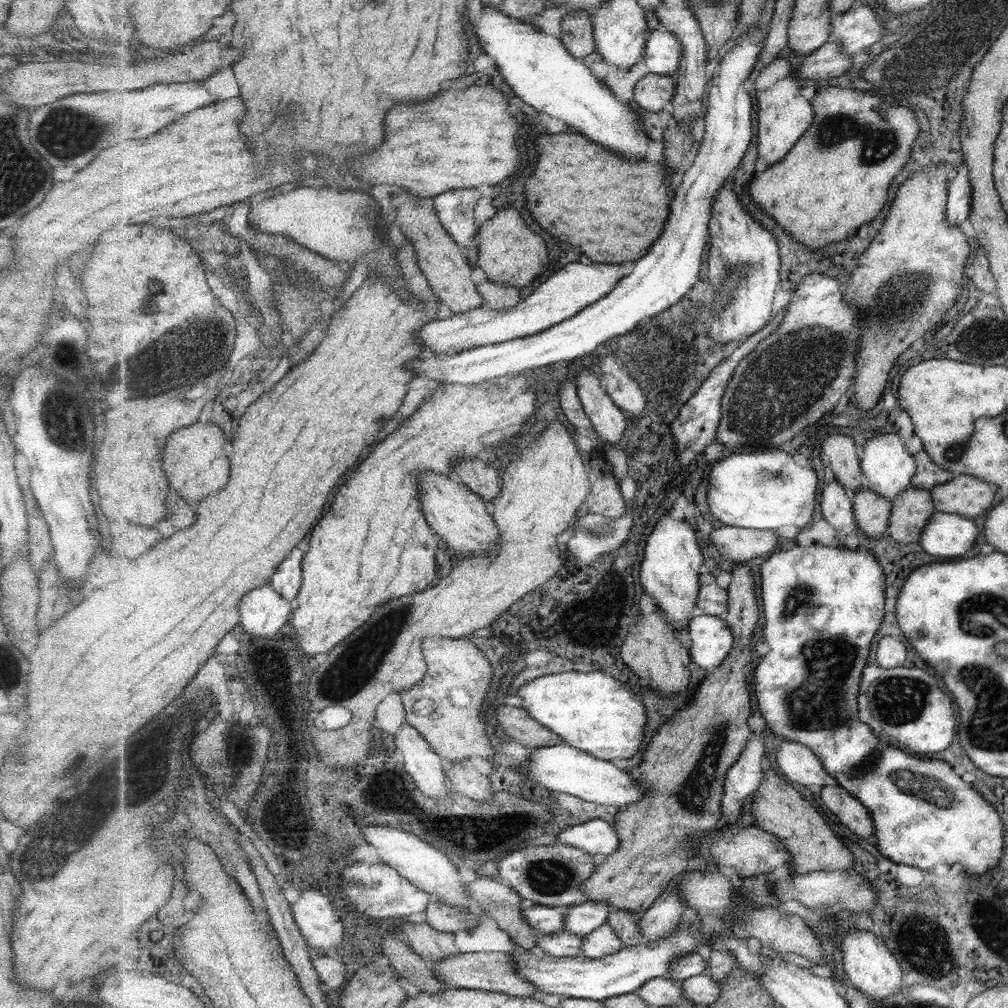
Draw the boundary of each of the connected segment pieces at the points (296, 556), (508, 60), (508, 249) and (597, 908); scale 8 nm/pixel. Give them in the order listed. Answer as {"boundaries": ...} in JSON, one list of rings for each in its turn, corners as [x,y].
{"boundaries":[[[[295,547],[287,556],[287,560],[281,562],[281,566],[271,577],[270,585],[289,601],[295,600],[301,590],[304,577],[304,556],[305,552]]],[[[489,6],[481,8],[479,20],[471,20],[468,24],[473,40],[478,41],[481,46],[486,46],[486,53],[493,58],[503,80],[514,88],[515,95],[523,102],[540,113],[545,112],[563,120],[570,128],[573,128],[571,131],[591,136],[591,140],[601,142],[603,146],[609,146],[611,150],[617,150],[617,152],[625,154],[627,158],[631,158],[631,156],[645,158],[647,128],[645,128],[641,116],[637,114],[637,110],[631,104],[623,106],[601,78],[595,76],[591,72],[591,68],[587,68],[585,64],[579,62],[560,38],[545,34],[534,24],[523,22],[519,18],[511,18],[511,16],[503,14],[499,8],[489,10]]],[[[515,208],[499,210],[487,219],[477,234],[479,252],[477,265],[486,273],[486,280],[478,284],[478,290],[485,299],[485,306],[501,310],[517,306],[521,298],[521,286],[531,284],[549,268],[552,248],[543,243],[543,236],[529,228],[523,214]]],[[[585,902],[581,905],[565,908],[567,919],[565,930],[582,937],[595,932],[610,920],[613,911],[607,902]]]]}

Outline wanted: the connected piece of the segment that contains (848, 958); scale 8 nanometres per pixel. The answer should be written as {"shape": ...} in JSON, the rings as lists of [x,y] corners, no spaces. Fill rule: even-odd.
{"shape":[[[856,928],[849,929],[845,933],[841,949],[845,975],[857,990],[865,992],[867,996],[877,998],[877,1000],[885,1000],[897,992],[903,992],[903,988],[907,986],[903,982],[903,976],[905,976],[903,964],[897,962],[895,954],[873,932]]]}

